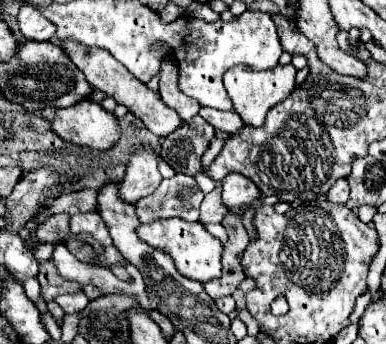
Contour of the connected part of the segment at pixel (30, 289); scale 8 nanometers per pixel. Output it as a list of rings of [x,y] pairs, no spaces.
[[[32,278],[32,280],[16,280],[16,282],[20,282],[20,284],[24,286],[26,296],[36,304],[40,314],[43,315],[48,312],[46,300],[40,296],[40,284],[38,284],[38,280],[36,280],[36,278]]]

